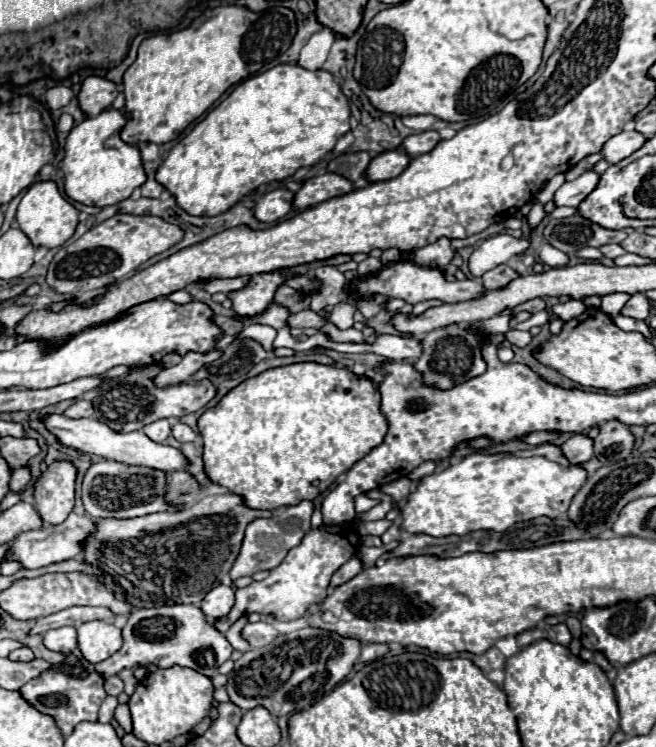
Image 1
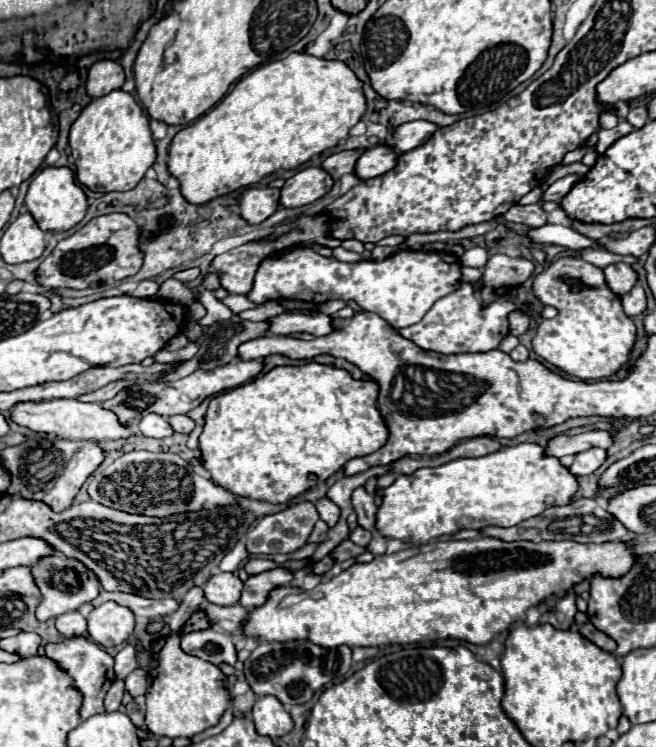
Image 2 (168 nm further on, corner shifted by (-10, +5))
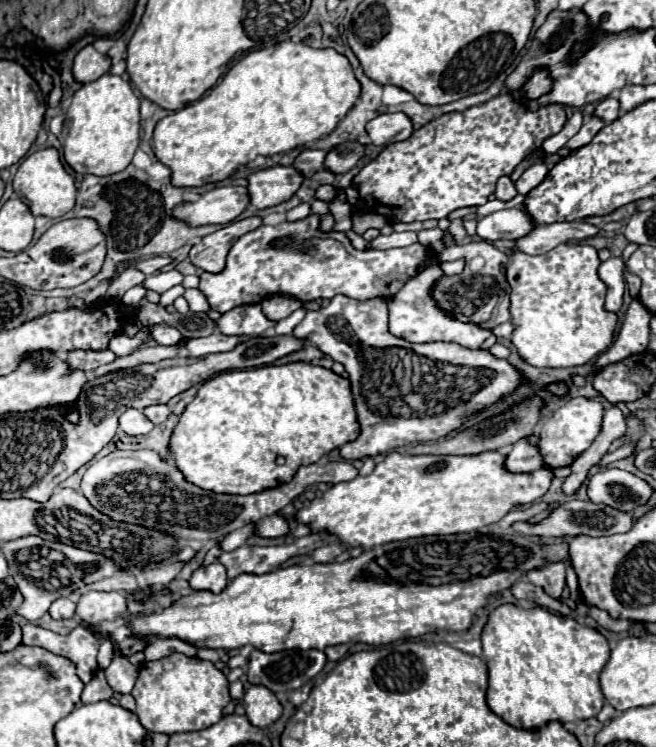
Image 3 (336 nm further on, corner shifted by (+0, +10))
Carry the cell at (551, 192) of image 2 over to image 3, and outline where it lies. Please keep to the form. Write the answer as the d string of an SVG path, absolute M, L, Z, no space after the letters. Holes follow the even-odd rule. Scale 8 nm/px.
M543 162L533 164L533 166L517 180L517 184L515 184L517 192L523 194L523 196L529 194L533 188L537 188L537 186L547 178L547 174L549 174L549 166L547 166L547 164L543 164Z

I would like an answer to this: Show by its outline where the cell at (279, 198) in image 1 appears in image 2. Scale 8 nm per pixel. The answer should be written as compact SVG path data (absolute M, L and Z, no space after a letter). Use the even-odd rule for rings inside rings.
M249 187L237 199L237 213L249 225L257 225L257 223L265 221L271 213L275 213L277 207L279 207L279 189Z

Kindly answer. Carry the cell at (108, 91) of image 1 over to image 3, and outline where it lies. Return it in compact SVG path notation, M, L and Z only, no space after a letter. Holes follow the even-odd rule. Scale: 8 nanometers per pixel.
M85 46L75 56L73 76L77 82L87 84L87 82L95 82L103 74L107 74L109 68L111 68L111 58L107 54L99 54L93 46Z

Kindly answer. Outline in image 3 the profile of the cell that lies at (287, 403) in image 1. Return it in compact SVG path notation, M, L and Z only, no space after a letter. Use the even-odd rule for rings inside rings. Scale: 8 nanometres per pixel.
M293 362L293 364L285 364L285 366L259 366L259 368L251 368L251 370L233 370L233 372L223 372L217 374L213 378L209 378L207 382L203 382L203 386L199 388L199 394L193 398L193 402L185 408L183 416L179 418L179 424L175 426L173 438L171 438L171 452L177 460L179 470L185 474L185 478L193 484L197 484L199 488L211 490L211 492L221 492L221 494L257 494L263 492L267 488L275 488L283 482L289 482L293 478L293 474L299 470L301 464L313 464L317 462L321 456L329 454L331 450L357 440L361 434L359 428L359 420L357 420L357 412L355 412L355 400L351 394L351 382L339 374L335 374L333 370L327 370L323 366L313 366L307 362Z

